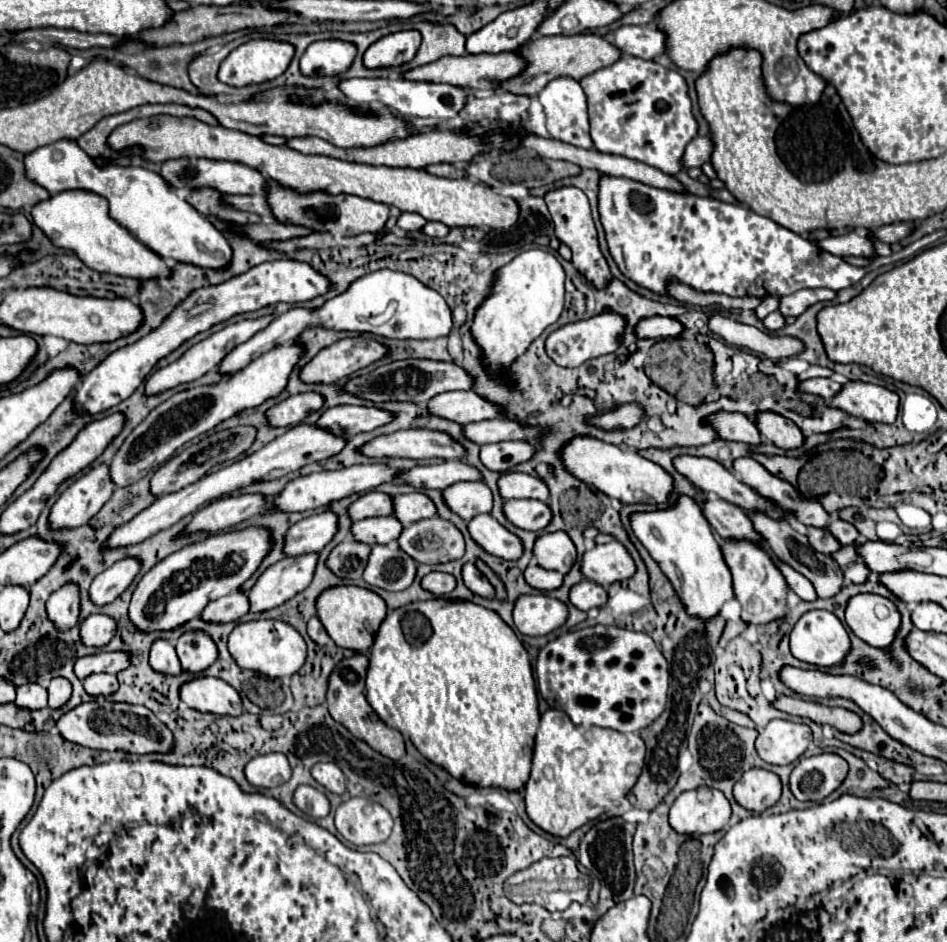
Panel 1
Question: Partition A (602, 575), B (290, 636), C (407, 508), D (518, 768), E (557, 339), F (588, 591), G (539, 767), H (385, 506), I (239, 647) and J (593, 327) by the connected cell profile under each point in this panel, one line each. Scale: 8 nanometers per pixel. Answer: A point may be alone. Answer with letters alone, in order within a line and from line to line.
A
B I
C
D
E J
F
G
H

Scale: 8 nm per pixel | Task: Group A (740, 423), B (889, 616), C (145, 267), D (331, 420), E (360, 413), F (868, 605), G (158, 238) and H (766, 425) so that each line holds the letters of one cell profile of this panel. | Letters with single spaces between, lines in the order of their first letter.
A
B F
C
D E
G
H

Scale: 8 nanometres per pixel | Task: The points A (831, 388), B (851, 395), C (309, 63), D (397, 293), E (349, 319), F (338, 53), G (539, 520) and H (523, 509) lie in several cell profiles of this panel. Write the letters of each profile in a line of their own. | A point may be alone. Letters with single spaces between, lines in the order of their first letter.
A
B
C F
D E
G H

